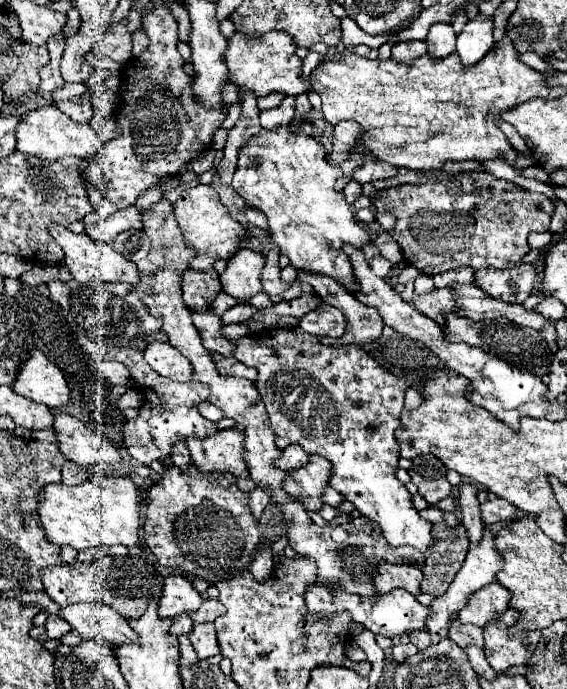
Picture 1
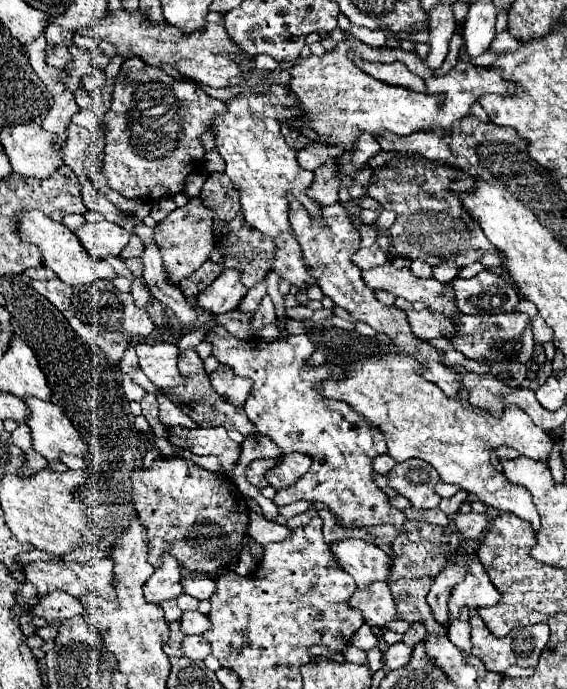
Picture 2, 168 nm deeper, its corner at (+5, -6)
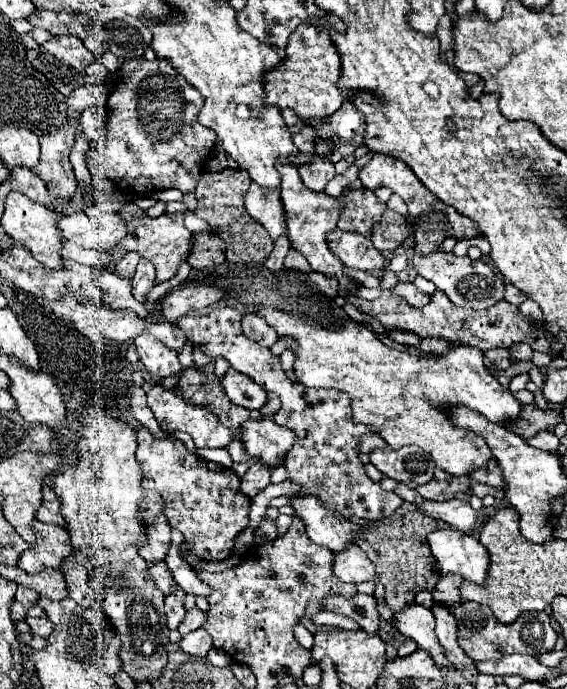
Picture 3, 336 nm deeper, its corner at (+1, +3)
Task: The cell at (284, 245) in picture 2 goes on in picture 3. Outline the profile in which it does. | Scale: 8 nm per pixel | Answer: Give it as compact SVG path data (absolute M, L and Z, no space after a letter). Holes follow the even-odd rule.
M250 184L244 200L248 214L268 230L272 240L278 240L288 232L286 210L280 200L280 190L268 190L258 188L258 184Z

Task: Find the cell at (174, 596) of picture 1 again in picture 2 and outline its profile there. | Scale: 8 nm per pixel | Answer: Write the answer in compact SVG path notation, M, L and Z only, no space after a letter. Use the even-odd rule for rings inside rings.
M162 557L162 565L154 569L152 577L144 583L144 597L150 603L160 603L182 593L180 585L180 565L174 557Z

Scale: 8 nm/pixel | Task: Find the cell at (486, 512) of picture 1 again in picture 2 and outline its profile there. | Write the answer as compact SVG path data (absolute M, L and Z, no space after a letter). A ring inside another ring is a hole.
M456 513L454 515L454 525L458 529L458 533L462 535L462 539L480 539L484 529L488 527L486 521L486 513Z

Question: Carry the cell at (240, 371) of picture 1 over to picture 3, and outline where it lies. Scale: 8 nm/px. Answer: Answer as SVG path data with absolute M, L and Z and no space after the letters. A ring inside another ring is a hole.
M230 368L224 374L222 386L228 398L238 406L244 406L248 410L258 410L266 404L266 392L258 384L254 384L254 380L250 380L246 374L234 368Z

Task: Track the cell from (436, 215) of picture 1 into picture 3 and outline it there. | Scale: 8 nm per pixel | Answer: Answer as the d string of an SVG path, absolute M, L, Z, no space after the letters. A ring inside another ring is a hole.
M374 154L374 158L360 170L360 180L362 180L364 188L370 188L370 190L386 186L406 202L408 220L410 220L410 226L414 228L414 240L416 240L414 250L416 250L416 254L436 252L438 244L442 244L446 238L456 238L456 240L482 238L480 230L478 230L478 224L474 220L462 216L454 208L442 204L442 200L432 196L428 192L428 188L422 186L422 182L410 172L410 168L406 168L406 164L402 164L400 160L394 160L392 156Z

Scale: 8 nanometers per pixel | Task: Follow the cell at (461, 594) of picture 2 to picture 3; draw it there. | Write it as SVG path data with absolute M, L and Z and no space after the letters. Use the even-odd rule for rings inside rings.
M442 528L432 532L428 542L444 576L460 576L478 586L486 582L490 556L472 534Z

